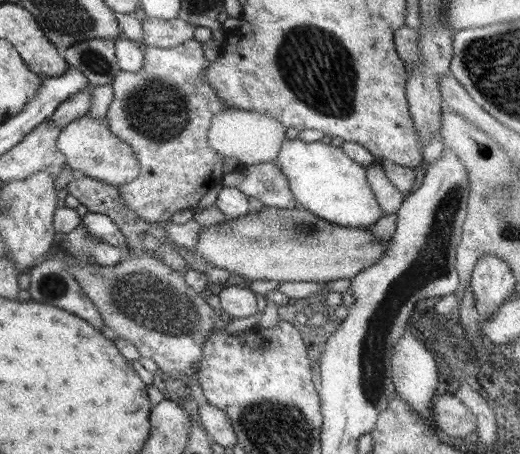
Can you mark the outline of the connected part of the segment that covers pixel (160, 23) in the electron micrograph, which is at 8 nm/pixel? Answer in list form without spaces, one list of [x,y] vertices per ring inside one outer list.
[[[148,18],[142,21],[143,42],[148,46],[169,48],[179,46],[187,40],[194,38],[195,25],[180,20],[160,20]]]

